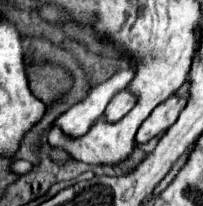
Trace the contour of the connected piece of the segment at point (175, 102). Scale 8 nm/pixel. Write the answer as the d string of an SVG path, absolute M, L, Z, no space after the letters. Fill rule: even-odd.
M170 96L168 100L158 104L156 110L142 122L142 126L140 126L138 134L136 134L136 142L144 144L152 136L166 132L176 122L176 118L180 116L184 106L186 106L186 100L180 98L180 96Z

